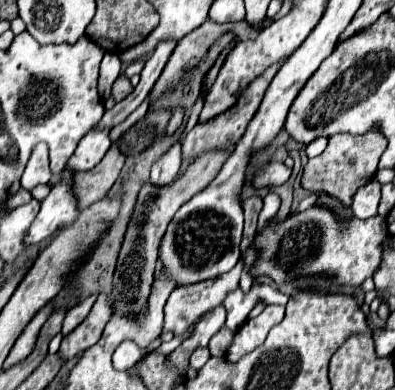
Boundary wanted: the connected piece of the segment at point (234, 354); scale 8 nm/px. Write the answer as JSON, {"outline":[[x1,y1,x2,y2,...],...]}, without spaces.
{"outline":[[267,306,257,318,247,320,235,332,235,338,233,338,233,342,231,342,225,358,235,364,247,352,251,352,259,344,263,344,265,338,267,338,267,334,269,334,269,330,283,320,283,314,285,314,285,306]]}

